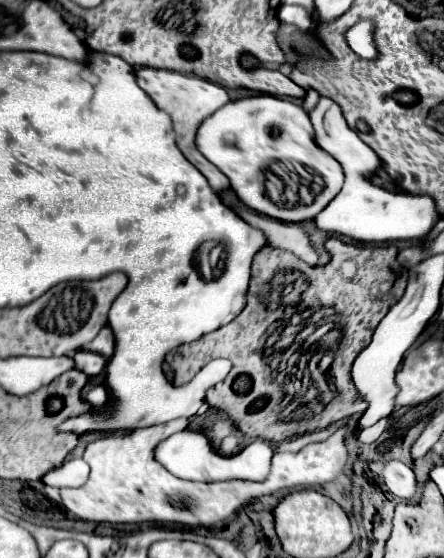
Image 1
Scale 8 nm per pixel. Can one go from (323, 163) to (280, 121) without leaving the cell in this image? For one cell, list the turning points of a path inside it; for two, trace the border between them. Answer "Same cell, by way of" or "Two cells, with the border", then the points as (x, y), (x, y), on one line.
Same cell, by way of (302, 139)

